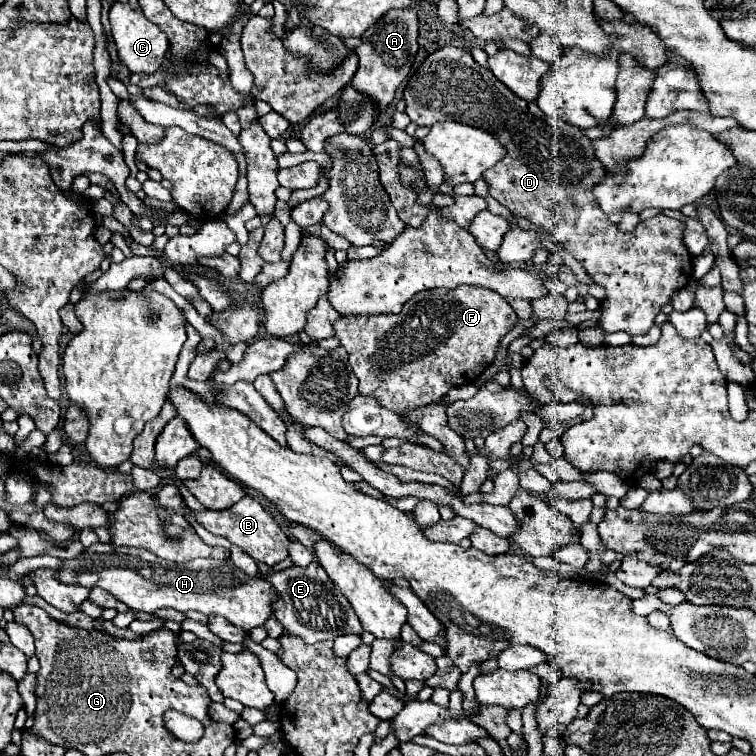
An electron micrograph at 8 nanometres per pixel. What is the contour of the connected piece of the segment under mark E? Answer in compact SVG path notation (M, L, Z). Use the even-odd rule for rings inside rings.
M312 561L308 567L292 565L282 571L272 571L268 575L262 575L276 591L276 599L272 603L276 619L284 625L286 633L294 633L302 637L306 643L318 643L326 639L336 639L340 635L362 635L362 625L346 597L340 593L340 589L330 581L326 571L320 563Z

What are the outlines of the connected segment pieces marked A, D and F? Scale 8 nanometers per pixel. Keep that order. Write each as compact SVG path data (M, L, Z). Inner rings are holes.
M412 7L392 9L366 29L366 33L362 35L362 43L354 49L360 59L360 65L352 79L352 87L372 97L378 103L378 109L384 109L394 99L398 85L410 73L414 57L418 53L418 35L420 35L418 13Z
M442 47L426 57L416 75L408 79L404 101L406 113L416 125L432 127L438 121L458 121L492 131L500 137L502 145L508 149L508 155L484 173L484 179L490 185L490 195L512 213L522 215L530 223L546 229L560 247L564 247L568 253L574 255L576 261L584 265L594 283L606 289L608 299L602 303L600 319L600 325L606 333L626 331L632 337L648 333L662 305L666 305L678 289L688 285L688 276L691 280L692 271L688 267L688 249L682 241L684 223L666 215L656 215L642 221L632 233L622 233L616 225L610 225L610 221L606 221L606 215L598 209L598 205L594 205L594 197L590 195L590 187L600 181L604 165L594 157L590 139L582 133L582 129L562 119L554 119L542 113L534 101L530 103L514 95L492 75L490 69L480 67L466 49Z
M460 285L458 289L422 291L414 295L396 315L394 313L378 313L362 317L342 315L340 319L334 321L334 331L342 347L348 349L350 365L356 377L360 379L358 391L362 395L378 399L380 405L386 405L386 409L394 409L394 413L400 415L408 409L440 401L452 387L474 383L484 373L484 369L492 365L502 335L506 335L516 323L518 317L502 295L488 289Z

